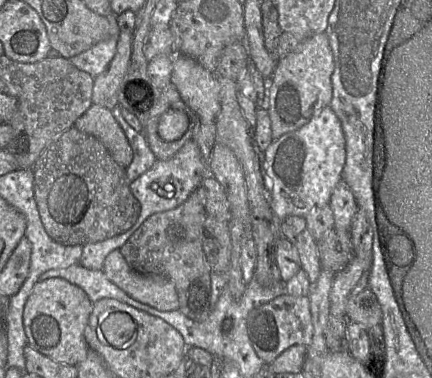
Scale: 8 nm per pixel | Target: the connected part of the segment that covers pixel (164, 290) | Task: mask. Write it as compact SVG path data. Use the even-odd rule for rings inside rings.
M113 250L107 255L103 271L112 283L143 304L159 311L179 309L178 295L170 279L135 272L119 250Z

